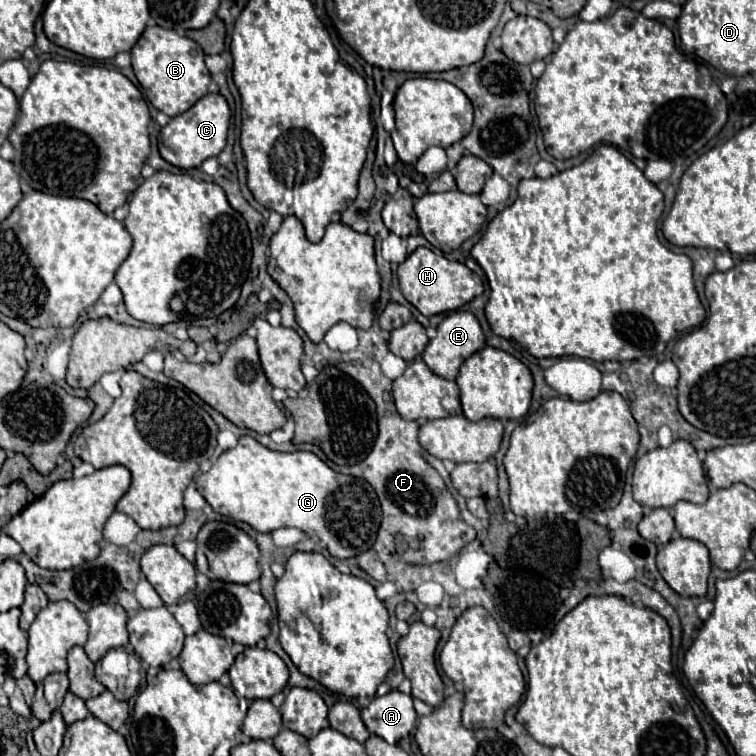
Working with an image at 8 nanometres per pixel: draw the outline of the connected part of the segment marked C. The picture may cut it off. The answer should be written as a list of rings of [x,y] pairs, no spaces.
[[[207,94],[197,104],[193,104],[187,112],[171,118],[169,124],[161,128],[159,152],[169,164],[177,168],[183,168],[183,170],[199,168],[203,160],[211,156],[219,156],[219,152],[225,148],[229,120],[231,120],[231,110],[227,100],[221,94]]]

